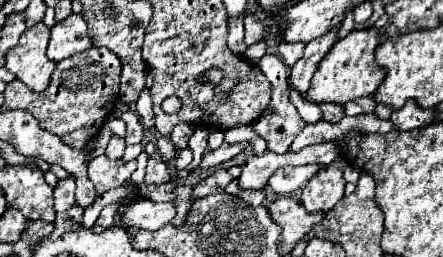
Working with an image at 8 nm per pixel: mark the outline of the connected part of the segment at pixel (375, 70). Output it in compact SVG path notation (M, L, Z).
M373 27L367 29L353 29L347 37L339 39L333 45L333 51L325 55L319 63L313 83L307 91L307 101L311 103L347 103L357 97L369 97L377 91L381 81L385 79L385 69L375 63L375 49L379 47L379 37Z

